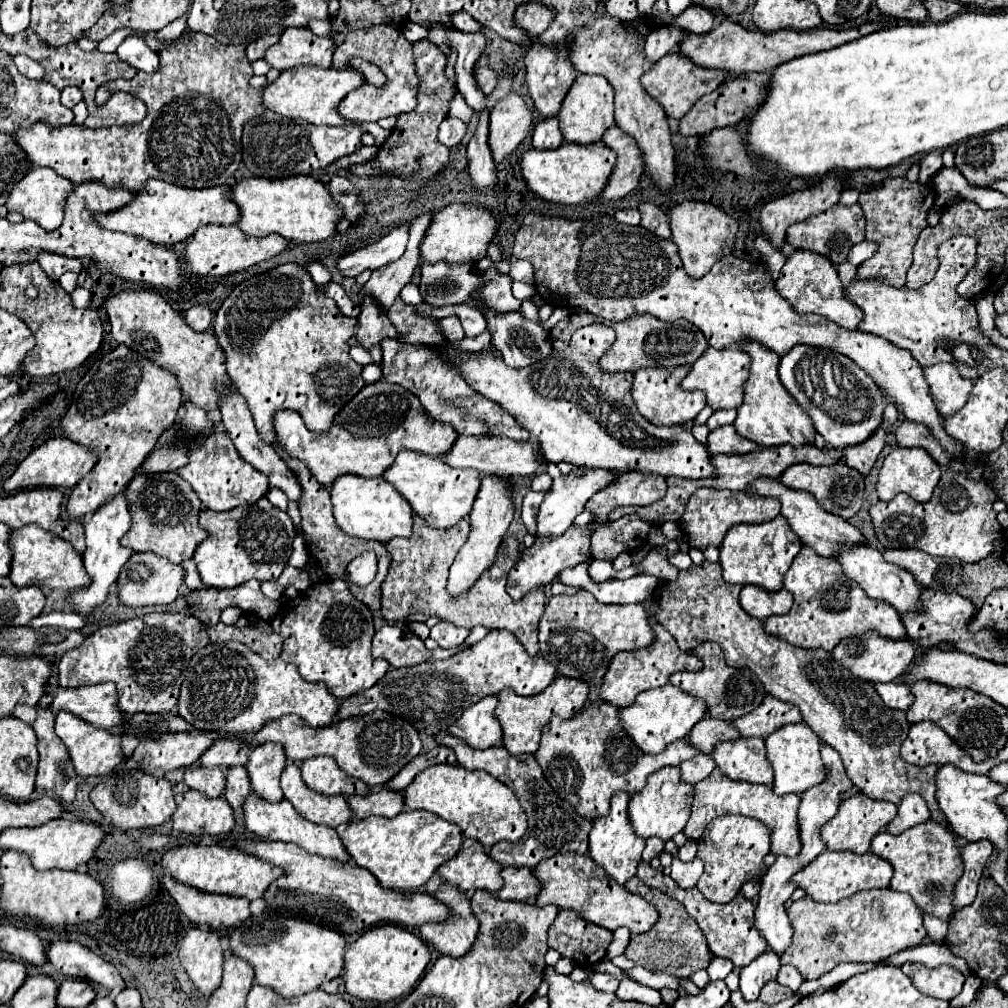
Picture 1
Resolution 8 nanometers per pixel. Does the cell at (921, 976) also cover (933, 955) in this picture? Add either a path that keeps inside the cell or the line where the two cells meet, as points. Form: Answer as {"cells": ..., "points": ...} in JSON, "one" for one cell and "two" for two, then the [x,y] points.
{"cells":"two","points":[[900,966],[903,966],[906,962],[918,962],[918,964],[923,964],[928,968],[949,964],[962,971],[966,976]]}

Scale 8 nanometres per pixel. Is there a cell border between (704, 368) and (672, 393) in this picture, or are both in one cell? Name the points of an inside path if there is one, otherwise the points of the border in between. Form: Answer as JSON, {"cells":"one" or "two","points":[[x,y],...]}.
{"cells":"two","points":[[691,366],[690,373],[683,379],[683,381],[681,381],[682,388],[686,389],[687,391],[704,391],[707,398],[707,405]]}

